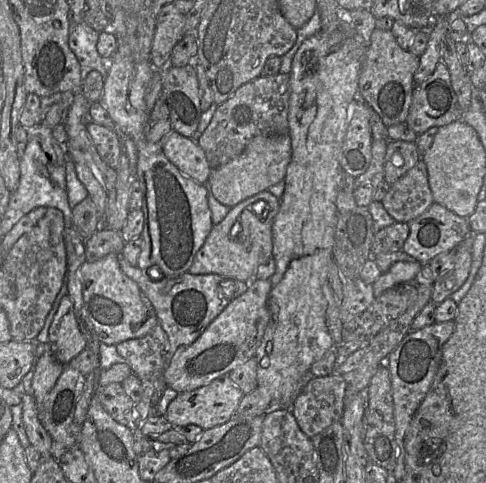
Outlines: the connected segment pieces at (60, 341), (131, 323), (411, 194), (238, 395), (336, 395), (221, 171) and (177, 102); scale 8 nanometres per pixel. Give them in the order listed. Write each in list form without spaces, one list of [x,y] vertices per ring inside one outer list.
[[[65,295],[59,304],[48,331],[49,349],[63,365],[68,365],[87,348],[74,312],[71,297]]]
[[[109,254],[80,266],[83,315],[101,342],[115,346],[129,339],[144,337],[159,323],[151,302],[137,283],[122,271],[118,258],[118,254]]]
[[[420,159],[391,185],[381,202],[386,211],[399,223],[408,223],[425,212],[434,203],[426,163]]]
[[[224,375],[207,385],[179,393],[168,405],[165,417],[173,427],[193,424],[203,430],[211,429],[228,422],[234,417],[243,396],[244,393],[231,381],[229,375]]]
[[[334,371],[328,376],[309,378],[290,408],[309,438],[341,420],[347,387],[346,377]]]
[[[289,135],[256,136],[239,157],[211,169],[208,177],[211,192],[221,204],[233,207],[241,201],[262,191],[268,191],[271,186],[284,181],[291,156],[292,146]]]
[[[193,62],[182,67],[168,65],[161,70],[159,97],[169,107],[172,130],[191,138],[198,128],[202,114]]]

